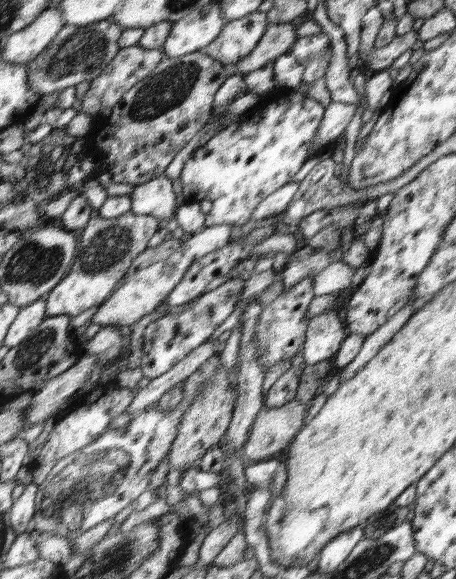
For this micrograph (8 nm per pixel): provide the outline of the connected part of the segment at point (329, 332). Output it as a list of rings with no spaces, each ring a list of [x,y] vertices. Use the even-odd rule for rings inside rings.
[[[327,310],[307,320],[305,343],[302,346],[304,362],[309,365],[333,359],[346,338],[344,325],[335,311]]]

